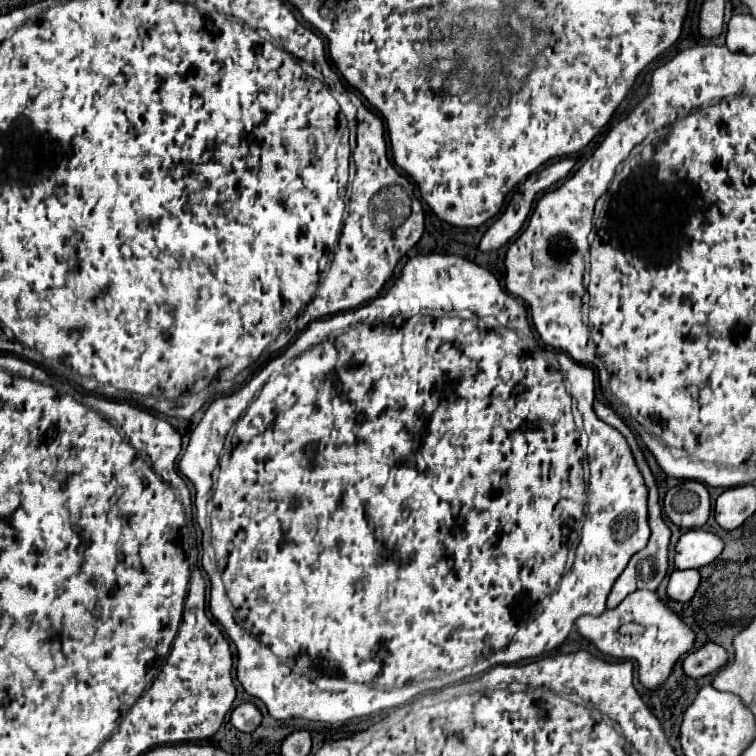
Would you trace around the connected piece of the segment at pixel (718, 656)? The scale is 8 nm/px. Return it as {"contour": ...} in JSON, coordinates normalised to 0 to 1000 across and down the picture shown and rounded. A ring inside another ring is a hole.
{"contour":[[[934,851],[929,858],[915,861],[913,866],[907,866],[902,882],[905,882],[905,888],[907,888],[910,896],[926,898],[931,893],[939,893],[939,890],[950,888],[960,877],[963,877],[960,858],[955,858],[947,851]]]}

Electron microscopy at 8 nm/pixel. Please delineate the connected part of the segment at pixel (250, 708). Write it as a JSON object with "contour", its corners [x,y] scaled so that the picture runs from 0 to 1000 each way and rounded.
{"contour":[[[320,930],[307,940],[307,959],[320,970],[333,970],[347,954],[347,943],[333,930]]]}

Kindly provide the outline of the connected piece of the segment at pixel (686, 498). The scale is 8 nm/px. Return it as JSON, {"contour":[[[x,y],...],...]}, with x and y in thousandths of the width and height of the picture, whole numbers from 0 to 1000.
{"contour":[[[905,636],[884,647],[878,657],[884,687],[902,700],[931,697],[939,684],[939,652],[923,636]]]}

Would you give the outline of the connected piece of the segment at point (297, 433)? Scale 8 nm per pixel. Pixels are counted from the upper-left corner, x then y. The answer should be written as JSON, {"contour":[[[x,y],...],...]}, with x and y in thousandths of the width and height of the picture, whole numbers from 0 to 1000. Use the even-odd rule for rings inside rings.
{"contour":[[[571,335],[571,337],[550,337],[550,340],[545,340],[545,343],[542,343],[542,345],[540,345],[540,348],[537,348],[537,353],[534,353],[534,356],[532,356],[532,364],[529,364],[529,369],[524,369],[524,374],[521,374],[521,377],[519,377],[519,380],[516,380],[516,382],[513,382],[513,385],[511,385],[511,388],[508,388],[508,390],[503,390],[503,393],[497,393],[497,396],[492,396],[492,398],[487,398],[487,401],[481,401],[481,403],[476,403],[476,406],[474,406],[474,409],[468,409],[468,411],[466,411],[466,414],[447,414],[447,417],[442,417],[442,419],[434,419],[434,422],[426,422],[426,425],[415,425],[415,427],[413,427],[413,430],[410,430],[410,433],[407,433],[407,435],[405,435],[405,438],[399,438],[399,443],[397,443],[397,446],[394,446],[394,448],[392,448],[392,451],[389,451],[389,454],[386,454],[386,456],[384,456],[384,459],[381,459],[381,462],[378,462],[378,464],[376,464],[376,467],[373,467],[373,470],[368,470],[368,472],[362,472],[362,475],[360,475],[360,478],[357,478],[357,480],[354,480],[354,483],[352,483],[352,485],[349,485],[349,488],[347,488],[347,491],[344,491],[344,493],[341,493],[341,496],[336,496],[336,499],[333,499],[333,501],[331,501],[331,504],[328,504],[328,507],[325,507],[325,509],[323,509],[323,512],[320,512],[320,515],[315,515],[315,517],[312,517],[312,520],[307,520],[307,522],[296,522],[296,525],[288,525],[288,528],[283,528],[283,530],[280,530],[280,533],[278,533],[278,538],[275,538],[275,541],[272,541],[272,546],[270,546],[270,552],[267,552],[267,554],[265,554],[265,560],[262,560],[262,562],[259,562],[259,565],[257,565],[257,570],[254,570],[254,575],[251,575],[251,586],[249,586],[249,591],[246,591],[246,599],[243,599],[243,602],[241,602],[241,607],[238,607],[238,612],[235,612],[235,620],[238,620],[238,626],[241,626],[241,628],[243,628],[243,631],[249,631],[249,634],[251,634],[251,636],[254,636],[254,642],[257,642],[257,647],[259,647],[259,663],[257,663],[257,668],[259,668],[259,673],[262,673],[262,684],[259,684],[259,687],[262,687],[262,692],[272,692],[272,687],[275,687],[275,679],[272,679],[272,665],[275,665],[275,663],[278,663],[278,659],[279,659],[279,655],[280,655],[280,651],[282,651],[282,648],[280,648],[280,647],[282,647],[282,646],[283,646],[283,643],[284,643],[284,640],[286,640],[286,638],[287,638],[287,632],[288,632],[288,636],[291,636],[291,628],[290,628],[290,623],[294,623],[294,626],[296,626],[296,623],[304,623],[304,626],[307,626],[307,623],[315,623],[315,626],[317,626],[317,647],[315,647],[315,644],[307,644],[307,642],[304,642],[304,644],[302,644],[302,649],[299,649],[299,644],[296,644],[296,647],[294,647],[294,649],[296,649],[296,652],[291,652],[291,655],[288,655],[288,649],[286,649],[286,655],[283,655],[283,668],[286,668],[286,671],[283,671],[283,676],[280,676],[280,681],[278,681],[278,689],[280,689],[280,724],[283,724],[283,731],[286,731],[286,737],[283,737],[283,739],[286,739],[286,750],[288,750],[288,755],[291,755],[291,761],[286,761],[286,763],[278,763],[278,771],[280,771],[280,769],[291,769],[291,763],[294,763],[294,774],[280,774],[280,782],[278,782],[278,808],[280,808],[280,813],[283,813],[283,819],[286,819],[286,821],[288,821],[288,824],[291,824],[291,827],[294,827],[294,829],[296,829],[296,835],[299,835],[299,837],[302,837],[302,843],[304,843],[304,845],[307,845],[307,848],[310,848],[310,853],[312,853],[312,858],[315,858],[315,882],[312,882],[312,896],[315,896],[315,901],[317,901],[317,903],[320,903],[320,909],[323,909],[323,911],[325,911],[325,917],[328,917],[328,919],[333,919],[333,922],[339,922],[339,925],[344,925],[344,927],[347,927],[347,930],[349,930],[349,933],[352,933],[352,938],[354,938],[354,943],[357,943],[357,946],[360,946],[360,948],[362,948],[362,951],[368,951],[368,954],[378,954],[378,951],[389,951],[389,948],[394,948],[394,951],[407,951],[407,954],[426,954],[426,956],[437,956],[437,959],[442,959],[442,956],[460,956],[460,954],[463,954],[463,951],[471,951],[471,948],[484,948],[484,946],[492,946],[492,943],[503,943],[503,940],[511,940],[511,938],[519,938],[519,935],[529,935],[529,933],[534,933],[534,930],[541,930],[541,929],[544,929],[544,927],[545,927],[545,926],[546,926],[546,925],[548,925],[548,923],[549,923],[549,922],[550,922],[550,921],[553,921],[553,919],[556,919],[556,918],[560,918],[560,917],[562,917],[562,915],[565,915],[565,914],[571,914],[571,911],[585,911],[585,909],[589,909],[589,907],[591,907],[591,906],[594,906],[594,905],[598,905],[598,903],[599,903],[599,902],[601,902],[601,903],[603,903],[603,902],[606,902],[606,901],[611,901],[611,899],[616,899],[616,898],[620,898],[620,897],[623,897],[623,896],[628,896],[628,893],[630,893],[630,894],[635,894],[635,893],[636,893],[636,892],[639,892],[639,888],[640,888],[640,890],[642,890],[642,889],[643,889],[643,888],[644,888],[644,886],[647,886],[647,885],[648,885],[648,884],[649,884],[649,882],[653,882],[653,881],[655,881],[655,880],[667,880],[667,877],[685,877],[685,874],[690,874],[690,872],[700,872],[700,870],[708,870],[708,869],[712,869],[712,868],[714,868],[714,866],[718,866],[718,865],[720,865],[720,864],[722,864],[722,862],[728,862],[728,861],[730,861],[730,860],[733,860],[733,858],[735,858],[735,857],[738,857],[738,856],[741,856],[741,853],[743,853],[743,851],[746,851],[746,848],[747,848],[747,847],[749,847],[749,843],[751,843],[751,837],[754,837],[754,835],[757,835],[757,829],[759,829],[759,821],[762,821],[762,819],[765,819],[765,816],[767,816],[767,813],[796,813],[796,811],[799,811],[799,806],[802,806],[802,790],[804,790],[804,784],[807,784],[807,779],[810,779],[810,774],[812,774],[812,769],[815,769],[815,766],[817,766],[817,763],[820,763],[820,758],[823,758],[823,755],[825,755],[825,753],[828,753],[828,747],[831,747],[831,742],[833,742],[833,737],[836,737],[836,734],[839,734],[839,731],[844,731],[844,729],[849,729],[849,726],[852,726],[852,724],[854,724],[854,718],[857,718],[857,710],[860,710],[860,697],[857,697],[857,647],[854,647],[854,639],[852,639],[852,634],[849,634],[849,628],[847,628],[847,620],[844,620],[844,615],[841,615],[841,610],[839,610],[839,602],[836,602],[836,599],[833,599],[833,589],[831,589],[831,586],[828,586],[828,578],[825,578],[825,575],[823,575],[823,573],[817,573],[817,570],[812,570],[812,567],[810,567],[810,565],[807,565],[807,562],[802,562],[802,560],[799,560],[799,557],[794,557],[794,554],[791,554],[791,552],[788,552],[788,546],[786,546],[786,540],[784,540],[784,536],[786,536],[786,530],[787,530],[787,493],[786,493],[786,491],[784,491],[784,488],[780,488],[780,485],[772,485],[772,483],[765,483],[765,480],[759,480],[759,478],[757,478],[757,475],[754,475],[754,472],[751,472],[751,470],[746,470],[746,467],[741,467],[741,464],[733,464],[733,467],[730,467],[730,472],[733,472],[733,475],[735,475],[735,478],[738,478],[738,485],[735,485],[735,493],[733,493],[733,483],[728,483],[728,480],[725,480],[725,478],[722,478],[722,475],[720,475],[720,472],[717,472],[717,470],[714,470],[714,459],[712,459],[712,454],[709,454],[709,448],[706,448],[706,440],[704,440],[704,435],[701,435],[701,427],[698,427],[698,417],[696,417],[696,406],[693,406],[693,401],[685,401],[685,396],[680,396],[680,393],[677,393],[677,390],[675,390],[675,388],[669,388],[669,385],[664,385],[664,377],[661,377],[661,374],[659,374],[659,369],[656,369],[656,366],[653,366],[653,364],[651,364],[651,361],[648,361],[648,358],[643,358],[643,356],[638,356],[638,353],[635,353],[635,351],[630,351],[630,348],[622,348],[622,345],[619,345],[619,343],[611,343],[611,340],[606,340],[606,337],[577,337],[577,335]],[[616,409],[622,409],[622,417],[619,417],[619,419],[622,419],[622,422],[616,422],[616,417],[611,417],[611,414],[614,414],[614,411],[616,411]],[[743,499],[749,499],[749,504],[751,504],[751,507],[754,507],[754,509],[757,509],[757,515],[754,515],[754,520],[757,520],[757,525],[759,525],[759,528],[762,528],[762,530],[765,530],[765,544],[767,544],[767,546],[770,546],[770,552],[772,552],[772,567],[775,567],[775,573],[778,573],[778,612],[780,612],[780,642],[778,642],[778,681],[775,681],[775,692],[772,692],[772,700],[770,700],[770,713],[767,713],[767,718],[765,718],[765,726],[762,726],[762,739],[759,739],[759,747],[757,747],[757,750],[754,750],[754,755],[751,755],[751,758],[749,758],[749,761],[746,761],[746,763],[743,763],[743,758],[746,758],[746,745],[749,745],[749,737],[751,737],[751,729],[754,729],[754,724],[757,724],[757,718],[759,718],[759,716],[762,716],[762,710],[765,710],[765,694],[767,694],[767,681],[770,681],[770,673],[772,673],[772,665],[775,665],[775,642],[772,642],[772,631],[770,631],[770,607],[767,607],[767,594],[765,594],[765,567],[762,567],[762,562],[759,562],[759,554],[757,554],[757,541],[754,541],[754,533],[757,533],[757,528],[754,528],[754,522],[751,522],[751,520],[749,520],[749,515],[746,515],[746,501],[743,501]],[[307,565],[310,565],[310,578],[312,578],[312,586],[310,586],[310,591],[307,591],[307,597],[299,597],[299,599],[296,599],[296,602],[294,602],[294,604],[291,604],[291,597],[294,597],[294,591],[296,591],[296,583],[299,583],[299,575],[302,575],[302,570],[304,570],[304,567],[307,567]],[[714,795],[717,795],[717,803],[714,803],[714,811],[712,811],[712,813],[709,813],[709,819],[706,819],[706,821],[704,821],[704,827],[696,827],[696,829],[693,829],[693,832],[690,832],[690,835],[685,835],[685,829],[688,829],[688,827],[693,827],[693,824],[696,824],[696,821],[698,821],[698,819],[704,819],[704,816],[706,816],[706,811],[709,811],[709,806],[712,806],[712,798],[714,798]]]}

